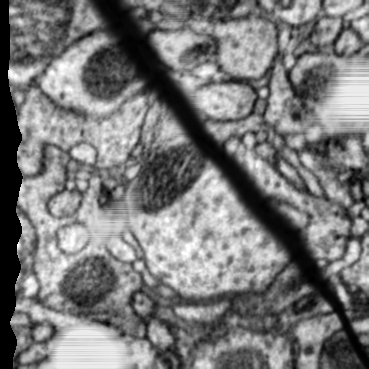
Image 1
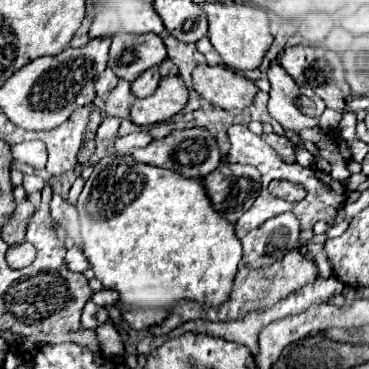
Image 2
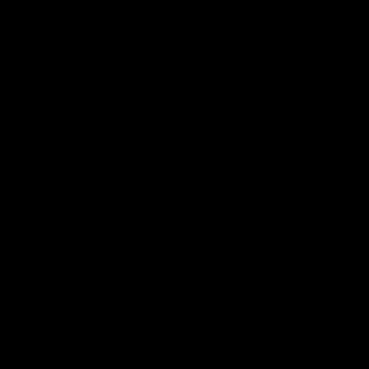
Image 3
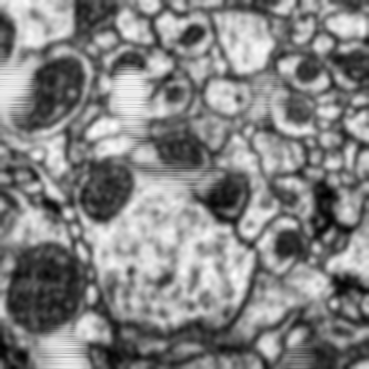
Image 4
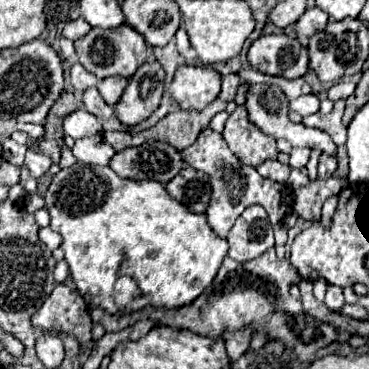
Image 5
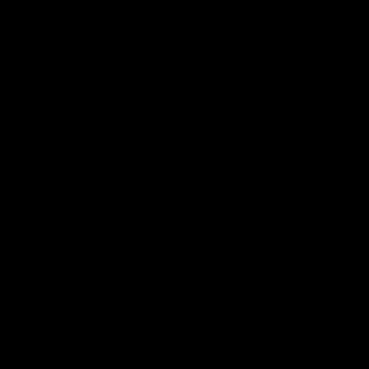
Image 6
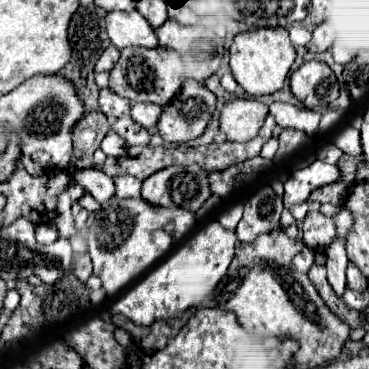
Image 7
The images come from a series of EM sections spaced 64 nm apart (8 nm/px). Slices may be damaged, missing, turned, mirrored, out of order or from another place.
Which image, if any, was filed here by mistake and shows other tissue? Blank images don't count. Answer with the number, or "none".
none

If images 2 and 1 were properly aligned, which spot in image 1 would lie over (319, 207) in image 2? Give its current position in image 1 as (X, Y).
(320, 238)

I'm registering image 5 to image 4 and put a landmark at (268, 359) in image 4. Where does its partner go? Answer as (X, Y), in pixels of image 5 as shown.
(229, 349)

